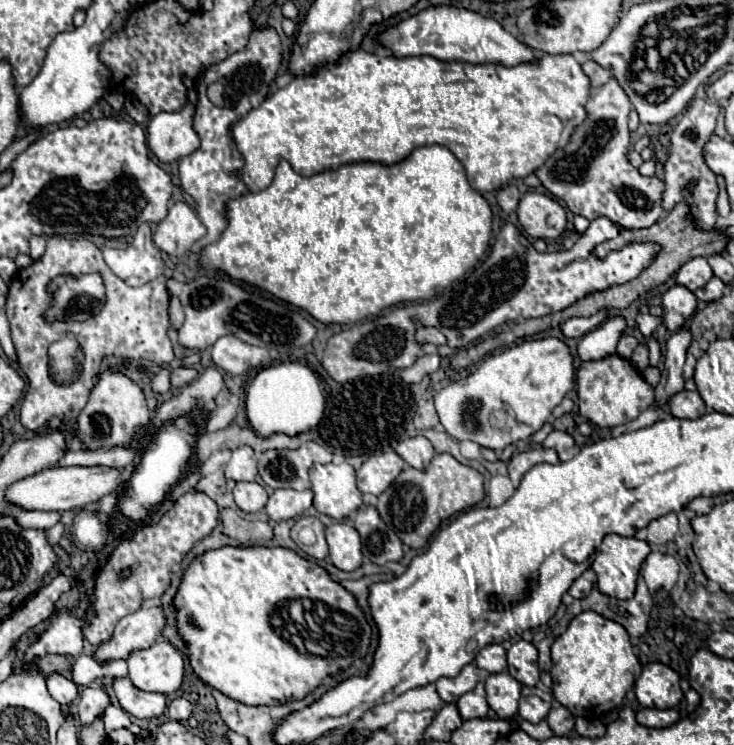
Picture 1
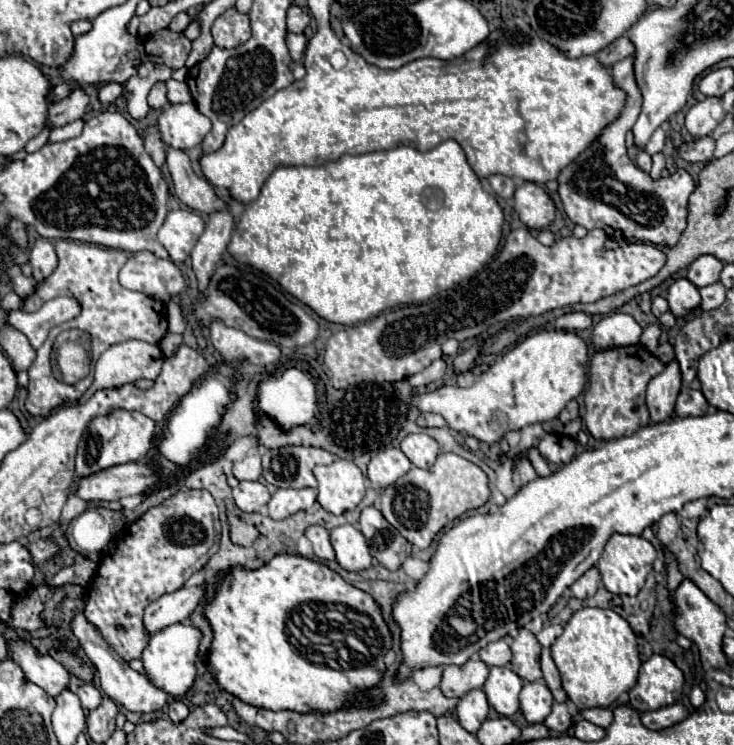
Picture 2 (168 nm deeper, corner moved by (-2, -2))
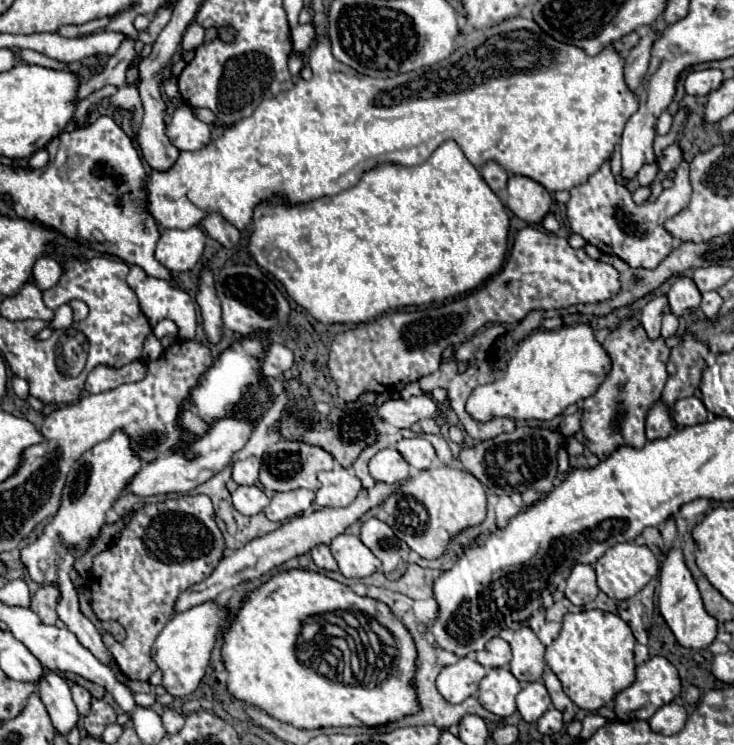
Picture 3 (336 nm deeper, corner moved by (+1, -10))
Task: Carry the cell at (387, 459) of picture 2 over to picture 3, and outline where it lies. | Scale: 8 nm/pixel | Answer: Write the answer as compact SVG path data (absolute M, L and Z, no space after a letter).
M394 447L382 449L370 459L370 473L376 481L384 481L384 483L406 481L408 469L410 465Z

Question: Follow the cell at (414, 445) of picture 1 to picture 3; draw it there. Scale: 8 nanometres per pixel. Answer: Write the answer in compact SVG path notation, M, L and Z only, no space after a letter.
M412 437L412 439L402 439L396 449L400 451L400 455L416 469L430 469L436 453L434 447L430 445L430 441L426 441L424 437Z

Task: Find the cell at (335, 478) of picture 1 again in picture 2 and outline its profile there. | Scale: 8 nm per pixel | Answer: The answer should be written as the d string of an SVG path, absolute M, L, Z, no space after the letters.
M337 459L327 467L315 467L313 475L319 483L317 501L333 515L353 511L365 497L365 477L353 461Z

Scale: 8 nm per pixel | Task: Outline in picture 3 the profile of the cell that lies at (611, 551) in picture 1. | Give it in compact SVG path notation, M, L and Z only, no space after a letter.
M616 543L610 547L594 565L598 575L598 587L614 599L628 599L634 597L660 569L656 555L646 545L636 543Z

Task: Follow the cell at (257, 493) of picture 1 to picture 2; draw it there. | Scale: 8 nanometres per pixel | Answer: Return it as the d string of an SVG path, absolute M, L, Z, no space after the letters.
M241 481L235 489L233 489L233 499L237 503L237 507L245 513L255 513L259 511L267 501L269 501L269 491L263 483L259 481Z

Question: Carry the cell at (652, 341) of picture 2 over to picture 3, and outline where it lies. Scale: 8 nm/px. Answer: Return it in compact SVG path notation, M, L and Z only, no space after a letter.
M660 295L660 297L654 297L646 303L646 307L642 309L642 315L640 315L640 321L648 333L650 339L658 339L660 337L660 321L662 321L662 311L664 307L668 305L668 299L666 295Z

